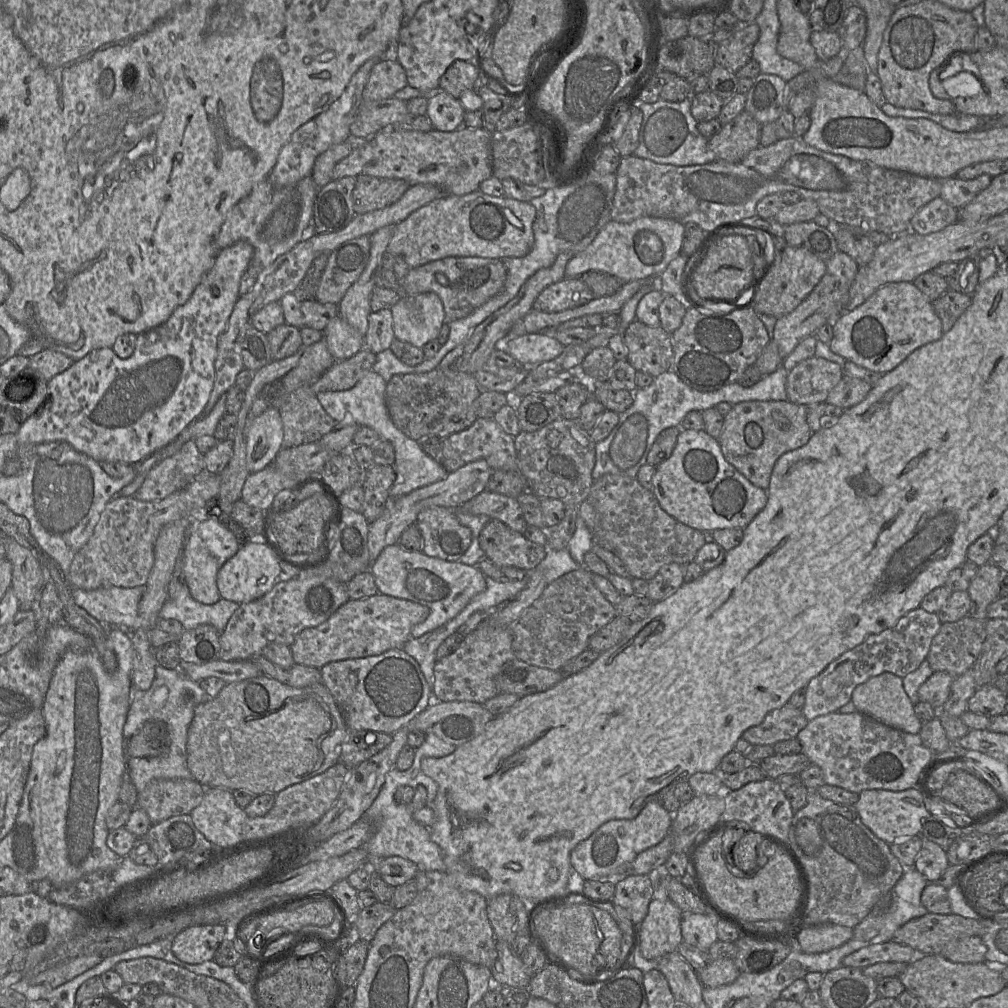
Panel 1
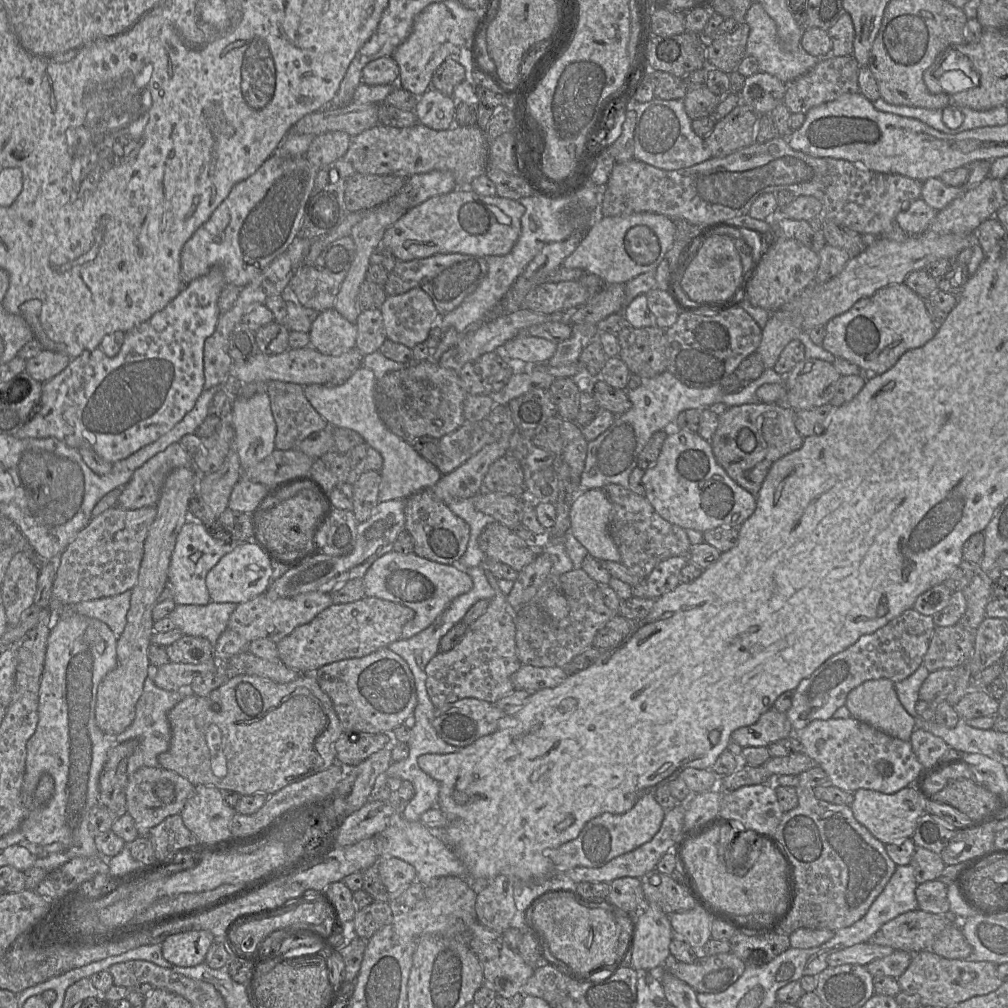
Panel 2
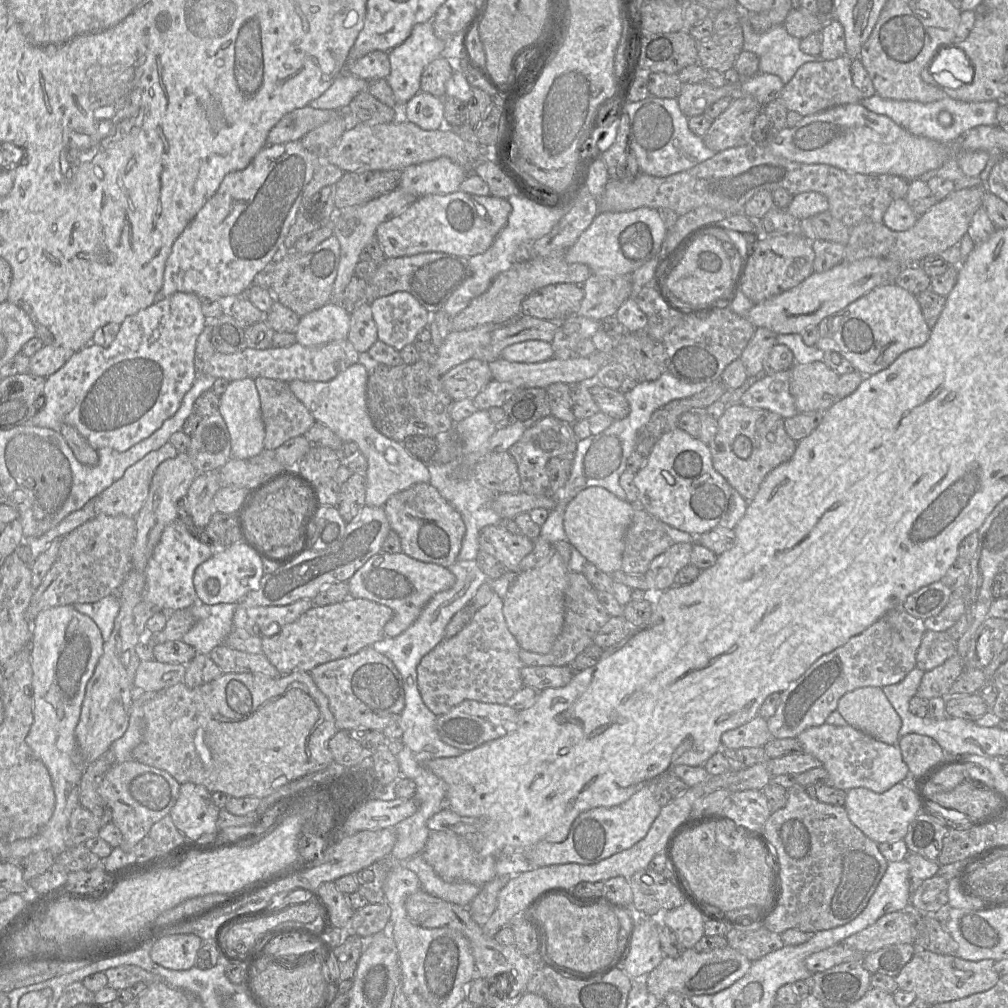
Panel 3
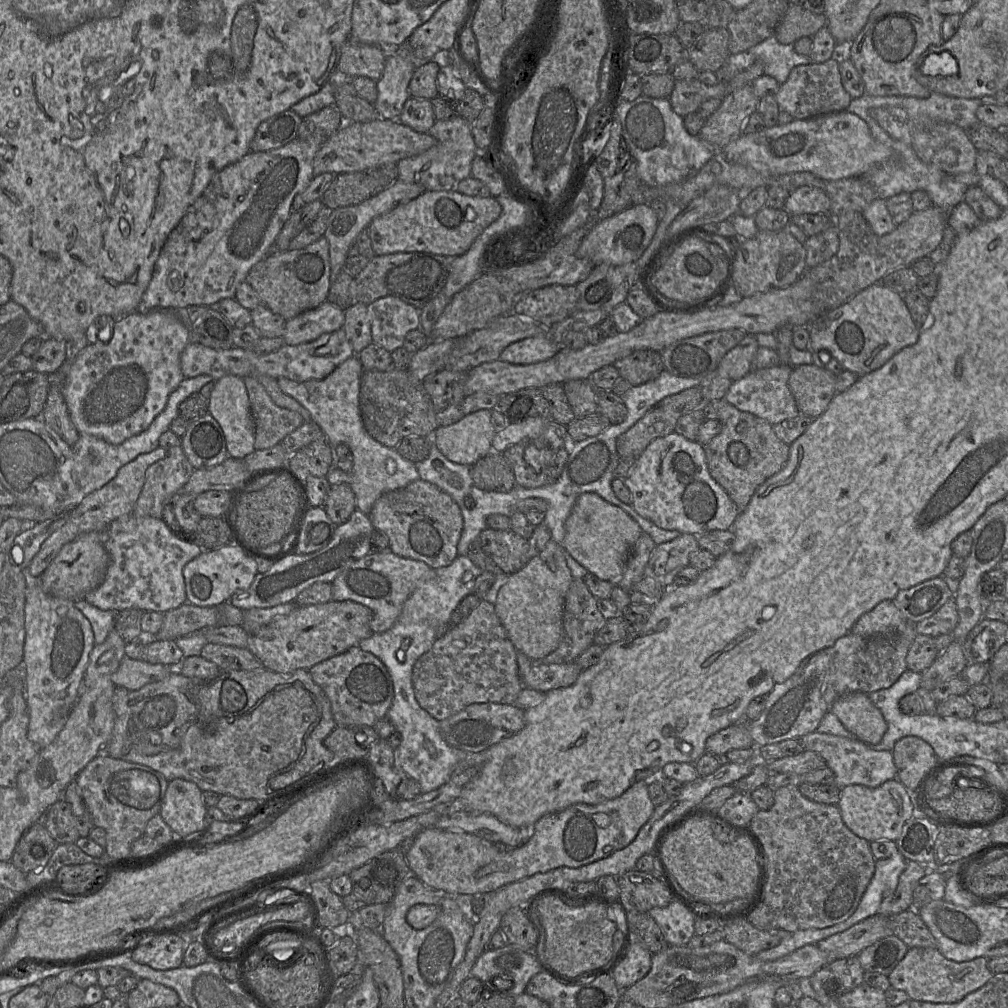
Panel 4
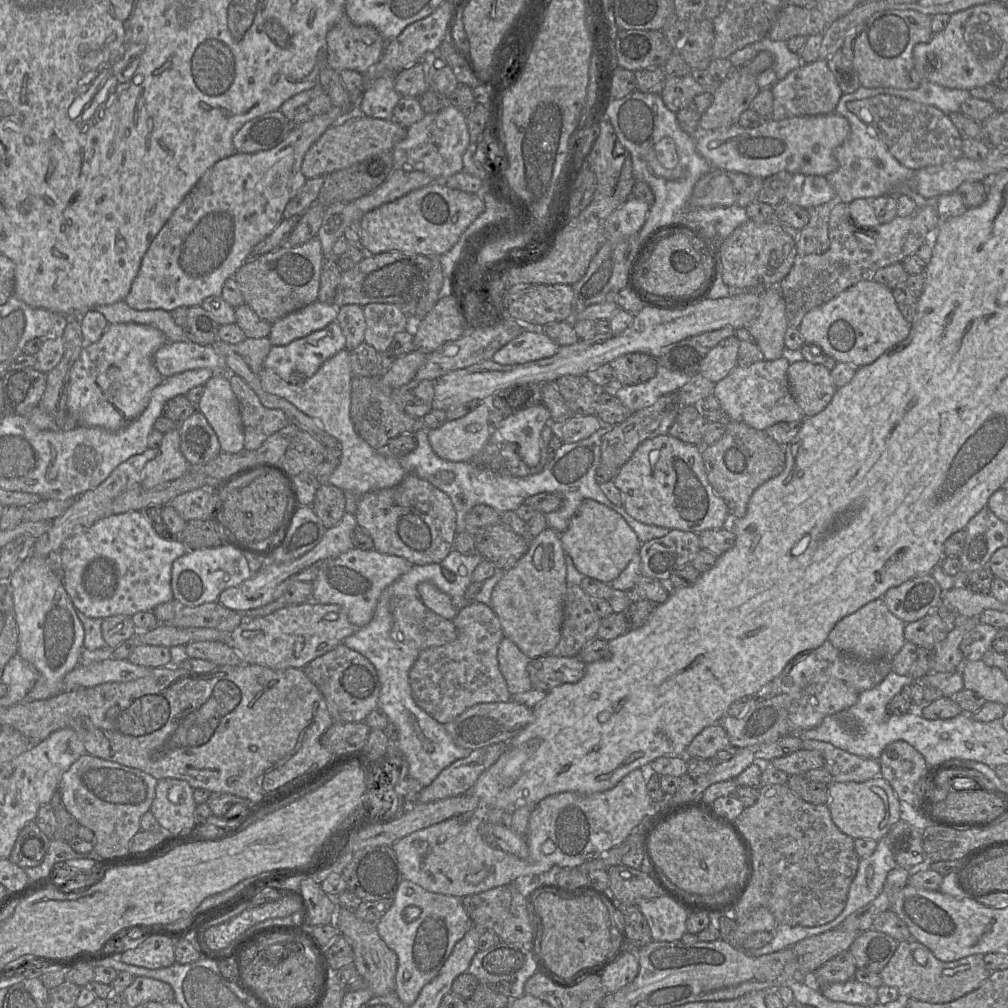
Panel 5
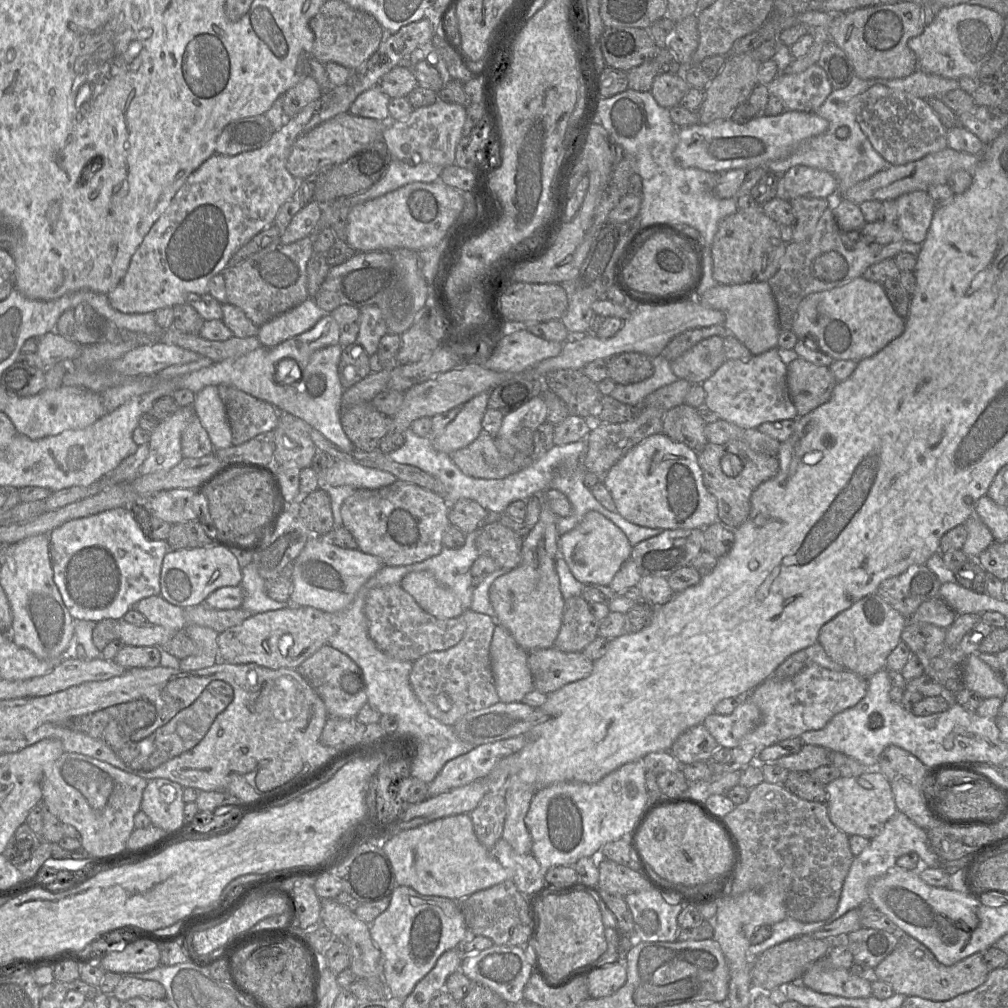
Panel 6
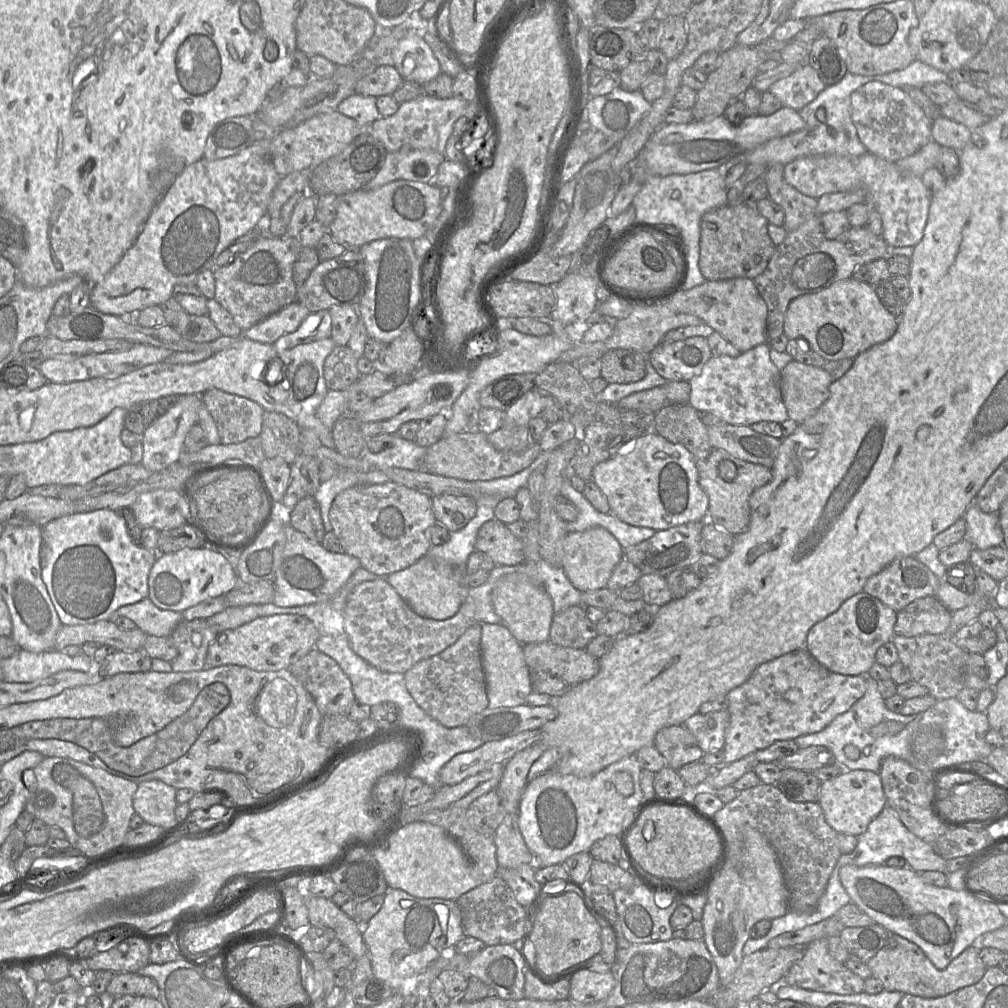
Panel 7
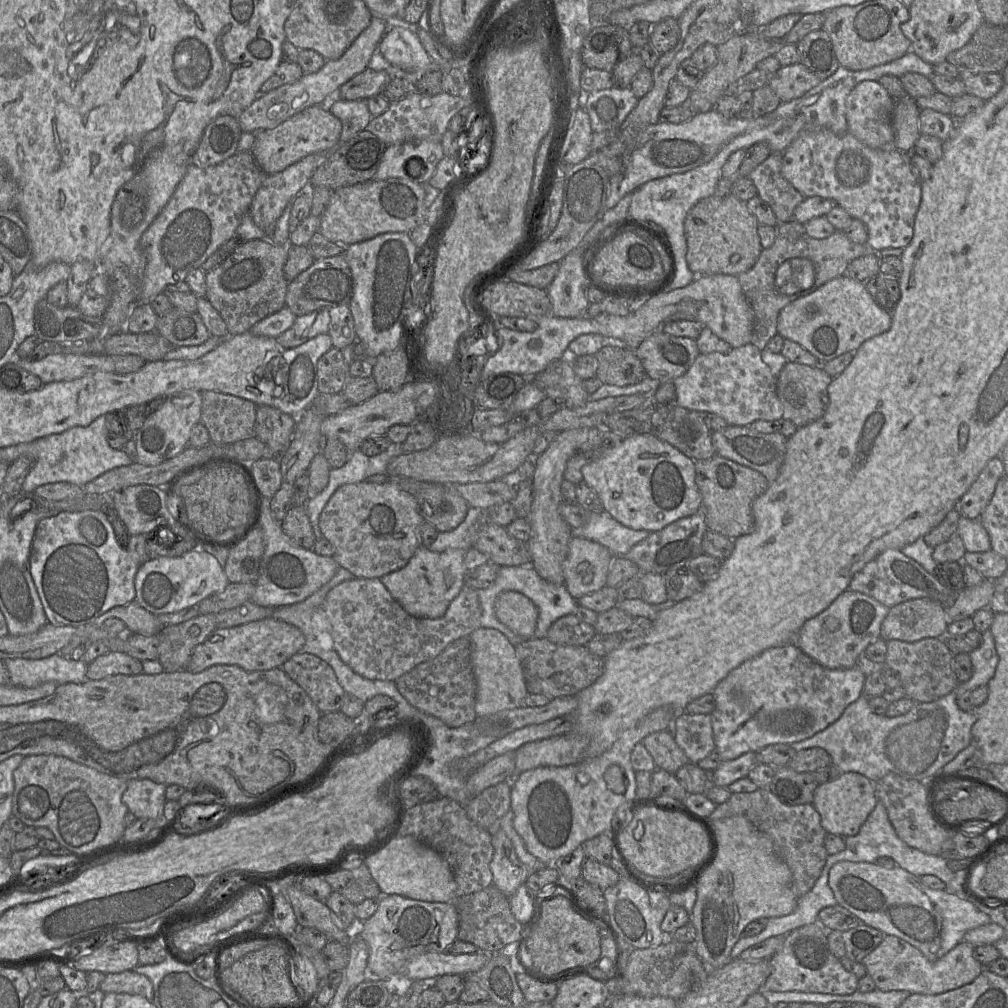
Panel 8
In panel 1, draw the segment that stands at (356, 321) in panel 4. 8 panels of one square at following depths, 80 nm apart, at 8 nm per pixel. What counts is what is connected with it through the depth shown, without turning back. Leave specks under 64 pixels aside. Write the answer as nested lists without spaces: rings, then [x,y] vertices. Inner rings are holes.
[[[390,309],[371,312],[368,317],[368,329],[363,336],[363,348],[377,354],[389,349],[395,339]]]

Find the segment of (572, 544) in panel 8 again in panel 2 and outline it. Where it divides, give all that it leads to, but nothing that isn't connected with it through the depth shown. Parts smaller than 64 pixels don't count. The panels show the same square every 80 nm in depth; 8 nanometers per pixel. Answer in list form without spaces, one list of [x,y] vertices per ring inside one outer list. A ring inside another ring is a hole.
[[[602,488],[579,493],[570,509],[570,532],[599,561],[621,562],[609,532],[612,505]]]

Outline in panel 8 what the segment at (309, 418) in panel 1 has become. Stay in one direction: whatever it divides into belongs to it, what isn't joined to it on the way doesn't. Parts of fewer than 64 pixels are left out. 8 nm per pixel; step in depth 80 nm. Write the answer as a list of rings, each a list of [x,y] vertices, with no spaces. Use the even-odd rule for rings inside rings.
[[[216,391],[201,393],[201,423],[207,428],[212,444],[233,444],[255,436],[255,403]]]

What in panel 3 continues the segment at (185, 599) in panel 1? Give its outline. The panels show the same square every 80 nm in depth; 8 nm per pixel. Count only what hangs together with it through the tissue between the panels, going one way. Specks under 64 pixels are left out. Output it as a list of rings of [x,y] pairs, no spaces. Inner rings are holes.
[[[194,603],[187,609],[193,615],[195,624],[181,640],[193,647],[197,654],[208,655],[213,648],[223,643],[233,629],[236,608],[237,603]]]

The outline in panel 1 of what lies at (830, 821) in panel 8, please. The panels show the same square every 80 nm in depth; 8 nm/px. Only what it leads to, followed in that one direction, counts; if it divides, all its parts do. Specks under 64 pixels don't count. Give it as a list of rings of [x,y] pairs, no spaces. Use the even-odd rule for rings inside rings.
[[[916,786],[903,791],[864,790],[853,805],[863,824],[879,839],[891,845],[898,841],[919,836],[923,820],[930,816],[924,798]]]

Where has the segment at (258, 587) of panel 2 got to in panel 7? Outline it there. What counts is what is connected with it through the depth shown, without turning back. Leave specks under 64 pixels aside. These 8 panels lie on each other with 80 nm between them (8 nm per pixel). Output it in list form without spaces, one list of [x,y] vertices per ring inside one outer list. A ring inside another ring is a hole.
[[[206,544],[204,547],[179,550],[174,553],[159,554],[148,576],[148,598],[160,609],[182,613],[184,610],[197,606],[199,603],[226,595],[238,586],[239,580],[231,563],[220,553],[206,547],[215,546]]]

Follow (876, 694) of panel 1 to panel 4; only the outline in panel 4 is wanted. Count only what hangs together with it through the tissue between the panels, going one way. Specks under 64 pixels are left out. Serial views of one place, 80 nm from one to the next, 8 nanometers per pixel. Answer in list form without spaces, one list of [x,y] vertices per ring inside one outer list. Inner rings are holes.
[[[854,692],[839,697],[831,706],[830,712],[835,714],[845,729],[856,739],[868,744],[876,745],[881,742],[887,731],[887,723],[880,710],[871,702],[868,694]]]

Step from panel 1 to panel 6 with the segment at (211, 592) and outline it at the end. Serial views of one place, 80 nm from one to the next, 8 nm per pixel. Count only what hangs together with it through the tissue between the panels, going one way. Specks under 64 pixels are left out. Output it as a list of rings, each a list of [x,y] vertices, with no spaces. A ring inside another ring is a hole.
[[[129,508],[106,510],[69,520],[48,534],[53,581],[74,620],[99,622],[123,619],[142,599],[159,596],[160,573],[164,556],[171,551],[166,540],[151,540],[142,531]]]

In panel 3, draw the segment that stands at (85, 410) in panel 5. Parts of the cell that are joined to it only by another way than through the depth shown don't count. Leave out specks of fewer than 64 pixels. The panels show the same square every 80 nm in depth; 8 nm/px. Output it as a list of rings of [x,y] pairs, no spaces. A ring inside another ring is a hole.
[[[182,292],[158,299],[151,306],[128,316],[109,346],[90,343],[73,353],[59,370],[46,378],[44,404],[26,424],[57,432],[62,425],[70,425],[96,450],[108,447],[123,452],[151,436],[178,411],[185,394],[198,378],[196,344],[206,326],[202,302],[195,294]]]

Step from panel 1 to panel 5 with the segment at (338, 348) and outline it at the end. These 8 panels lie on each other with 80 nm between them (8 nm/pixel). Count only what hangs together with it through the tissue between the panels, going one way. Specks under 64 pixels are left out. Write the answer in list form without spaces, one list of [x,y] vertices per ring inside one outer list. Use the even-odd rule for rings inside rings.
[[[315,301],[273,322],[267,338],[272,346],[287,345],[336,321],[339,308]]]

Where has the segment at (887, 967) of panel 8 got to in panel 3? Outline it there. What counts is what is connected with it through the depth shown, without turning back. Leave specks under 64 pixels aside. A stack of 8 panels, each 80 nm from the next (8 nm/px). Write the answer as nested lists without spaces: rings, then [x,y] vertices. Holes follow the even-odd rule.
[[[917,949],[912,959],[895,977],[895,981],[900,990],[914,992],[916,1001],[923,1005],[959,1000],[987,991],[998,982],[1000,975],[993,968],[994,962],[995,960],[992,959],[970,961],[956,955],[944,955]]]

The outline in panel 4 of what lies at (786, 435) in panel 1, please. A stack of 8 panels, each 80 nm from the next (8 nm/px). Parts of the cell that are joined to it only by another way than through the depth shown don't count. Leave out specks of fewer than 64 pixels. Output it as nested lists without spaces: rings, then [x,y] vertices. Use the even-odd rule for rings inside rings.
[[[714,400],[710,404],[718,414],[722,430],[704,446],[708,470],[738,510],[743,511],[756,489],[786,465],[790,447],[776,436],[766,420],[742,412],[725,400]]]

